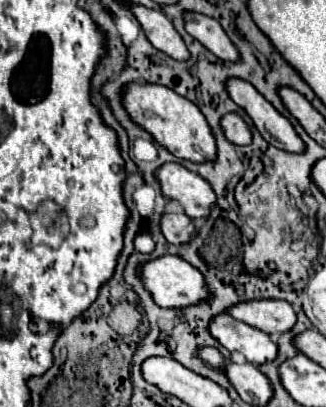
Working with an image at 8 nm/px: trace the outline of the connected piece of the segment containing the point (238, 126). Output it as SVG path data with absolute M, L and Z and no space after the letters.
M227 114L227 116L223 116L221 128L223 128L227 140L233 142L233 144L251 144L251 140L253 140L249 126L247 126L245 120L243 120L241 116L237 116L237 114Z

